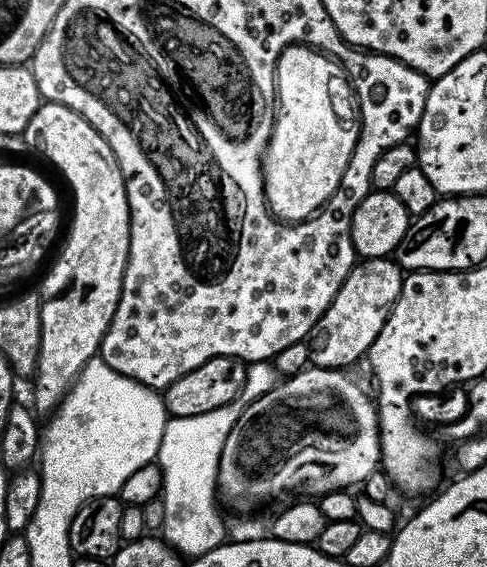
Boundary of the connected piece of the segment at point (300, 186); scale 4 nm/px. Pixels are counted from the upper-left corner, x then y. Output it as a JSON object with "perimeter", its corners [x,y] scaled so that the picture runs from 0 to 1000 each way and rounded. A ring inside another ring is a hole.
{"perimeter":[[[598,79],[589,83],[573,99],[567,113],[567,175],[569,192],[565,206],[565,236],[561,242],[561,268],[565,261],[565,353],[561,346],[561,377],[567,386],[579,388],[583,393],[614,393],[620,388],[637,386],[657,367],[669,360],[671,353],[702,330],[704,310],[713,300],[713,293],[721,282],[723,272],[735,252],[735,231],[731,228],[717,229],[692,219],[690,208],[684,205],[684,176],[680,173],[680,138],[694,132],[694,115],[678,101],[665,99],[659,92],[634,83],[632,79]]]}

